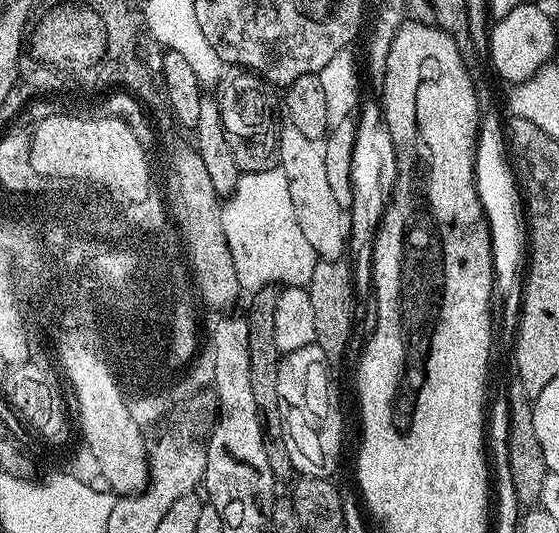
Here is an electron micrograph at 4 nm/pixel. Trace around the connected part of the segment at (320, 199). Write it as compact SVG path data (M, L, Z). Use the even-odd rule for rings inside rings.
M284 124L278 130L278 169L292 178L290 192L294 192L294 212L298 212L298 225L306 232L306 244L313 255L320 260L340 260L345 257L348 248L348 216L345 207L334 204L334 196L326 177L326 160L320 142L310 140L298 132L298 128Z

